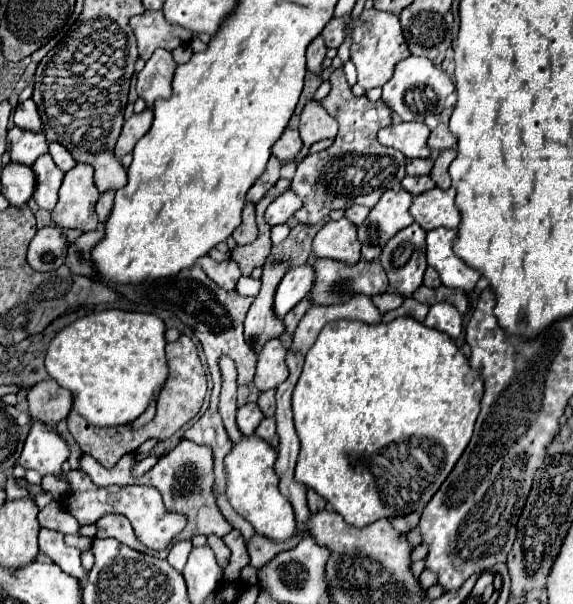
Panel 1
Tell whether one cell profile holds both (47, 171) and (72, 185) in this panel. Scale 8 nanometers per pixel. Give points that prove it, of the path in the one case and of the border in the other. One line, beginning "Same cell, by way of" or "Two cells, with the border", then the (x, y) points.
Two cells, with the border (52, 212), (54, 210), (54, 207), (57, 205), (59, 199), (59, 190), (62, 181), (64, 180), (65, 172)

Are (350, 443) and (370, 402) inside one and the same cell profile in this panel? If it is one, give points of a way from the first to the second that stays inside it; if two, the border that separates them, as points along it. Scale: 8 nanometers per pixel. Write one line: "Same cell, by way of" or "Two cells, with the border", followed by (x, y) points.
Same cell, by way of (351, 438), (346, 426), (355, 412), (369, 410)

